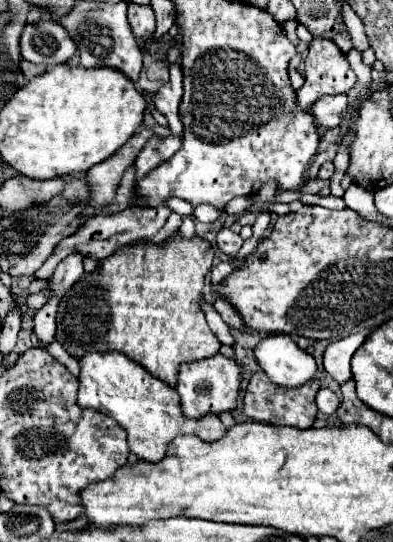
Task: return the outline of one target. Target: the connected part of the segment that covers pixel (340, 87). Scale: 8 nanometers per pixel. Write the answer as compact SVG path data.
M314 38L310 42L304 64L306 82L298 90L298 106L304 110L308 110L314 100L328 94L346 94L356 84L356 74L346 62L346 56L326 38Z

